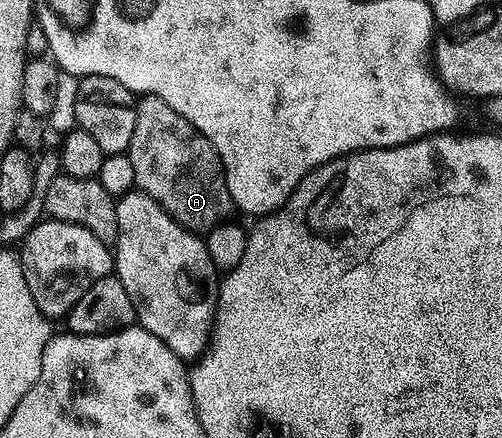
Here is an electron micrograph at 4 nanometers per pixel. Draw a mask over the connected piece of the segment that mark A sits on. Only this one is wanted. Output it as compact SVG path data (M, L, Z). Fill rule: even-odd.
M146 94L138 97L135 105L133 138L125 155L133 164L135 188L153 198L153 202L162 206L179 225L189 229L190 232L206 234L224 223L230 217L227 215L233 212L229 186L227 179L223 177L223 163L219 161L219 155L211 140L205 138L205 134L198 132L181 114L177 114L177 110L173 110L173 106L169 106L161 98Z

